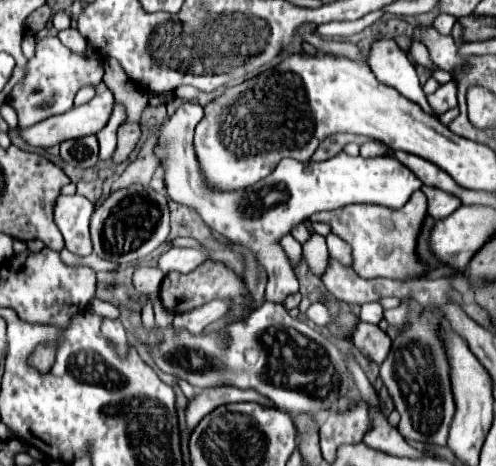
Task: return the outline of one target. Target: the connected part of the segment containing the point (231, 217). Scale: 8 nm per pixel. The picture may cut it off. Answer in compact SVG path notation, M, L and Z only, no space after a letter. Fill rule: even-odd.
M182 103L172 113L172 117L168 117L160 125L158 145L156 145L154 153L160 161L160 167L164 169L164 191L170 201L180 203L188 209L194 209L212 231L220 233L230 243L250 249L254 253L256 261L260 261L260 265L268 273L266 301L282 303L288 295L298 291L298 279L292 271L290 259L286 257L286 253L282 251L282 247L278 243L278 239L288 235L294 229L294 225L300 225L302 221L310 219L314 213L334 211L334 209L340 209L350 203L378 203L378 205L386 205L390 209L400 209L410 199L410 195L422 187L422 181L416 179L414 173L394 157L364 159L364 157L350 157L342 151L336 157L332 157L328 161L320 161L320 163L316 163L316 161L302 163L302 161L294 161L294 159L282 159L282 163L278 163L278 167L266 179L260 179L258 183L254 183L254 187L246 187L246 191L210 191L210 187L206 187L206 181L202 179L202 171L198 167L198 157L194 155L194 145L192 145L194 127L198 125L200 119L202 119L202 107L198 103Z

